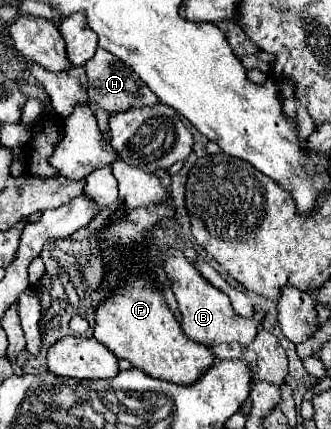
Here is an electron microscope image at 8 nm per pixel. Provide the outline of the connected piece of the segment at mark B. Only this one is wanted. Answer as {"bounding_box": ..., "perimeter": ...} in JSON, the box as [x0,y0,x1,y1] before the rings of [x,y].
{"bounding_box":[165,251,263,347],"perimeter":[[[167,251],[165,255],[165,271],[173,279],[173,293],[177,297],[179,309],[181,309],[181,329],[183,333],[197,343],[203,343],[207,347],[213,347],[217,343],[241,343],[249,345],[253,337],[259,331],[259,323],[263,319],[263,313],[255,313],[253,319],[239,317],[231,301],[225,293],[221,293],[217,287],[213,287],[187,259],[181,255],[181,251]]]}

